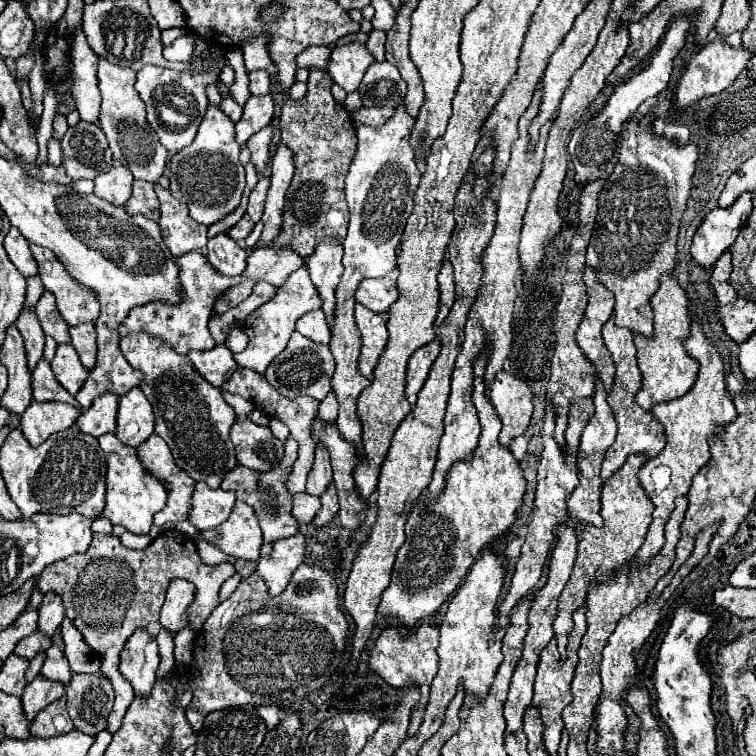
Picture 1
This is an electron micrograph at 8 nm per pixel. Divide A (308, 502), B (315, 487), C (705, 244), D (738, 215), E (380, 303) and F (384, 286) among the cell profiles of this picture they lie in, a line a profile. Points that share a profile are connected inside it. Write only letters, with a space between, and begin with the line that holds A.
A
B
C D
E F

